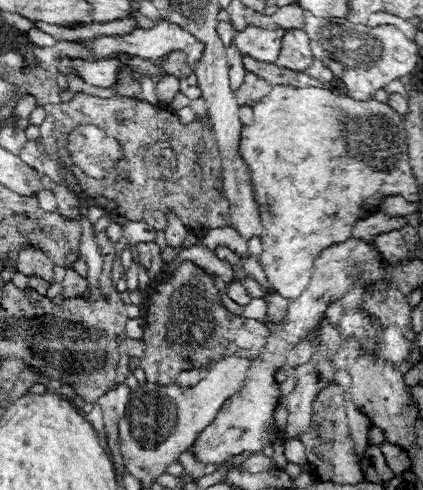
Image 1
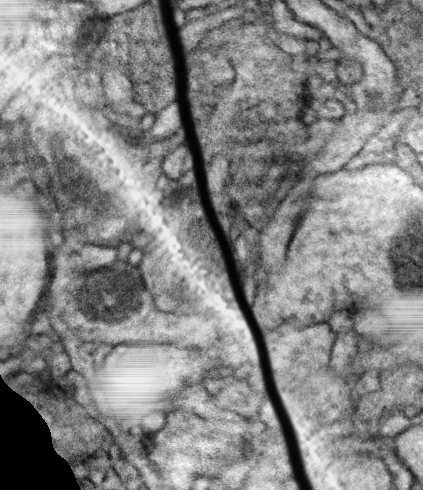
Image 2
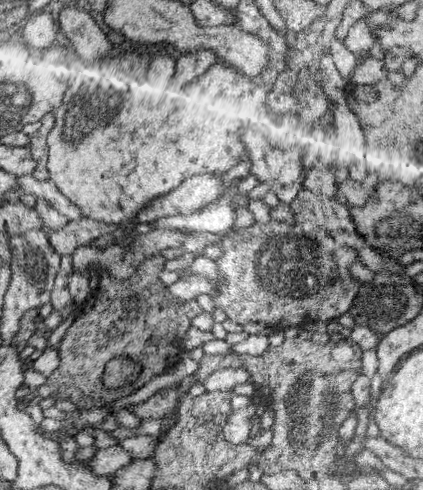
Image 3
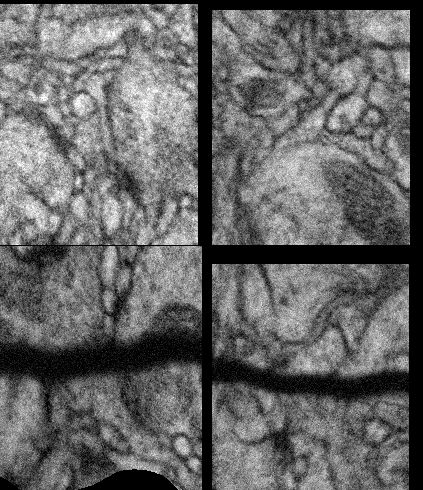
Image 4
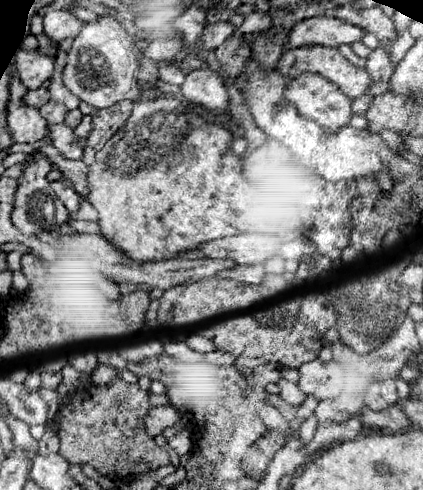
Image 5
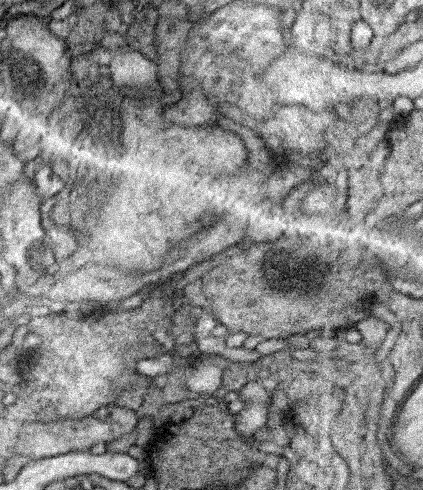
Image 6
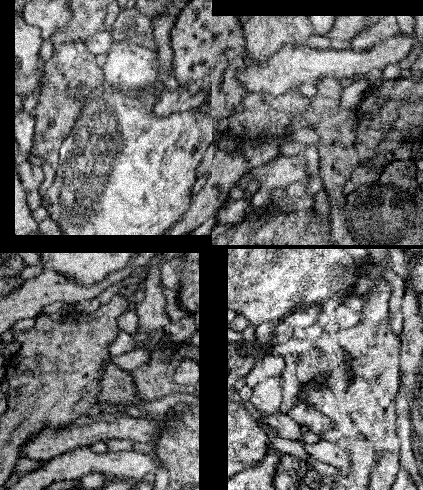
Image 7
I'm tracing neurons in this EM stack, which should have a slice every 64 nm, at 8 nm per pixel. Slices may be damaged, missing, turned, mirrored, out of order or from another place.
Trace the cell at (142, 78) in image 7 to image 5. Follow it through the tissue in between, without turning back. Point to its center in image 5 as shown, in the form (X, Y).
(201, 88)

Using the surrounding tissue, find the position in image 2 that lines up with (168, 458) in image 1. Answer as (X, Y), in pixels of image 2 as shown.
(90, 335)

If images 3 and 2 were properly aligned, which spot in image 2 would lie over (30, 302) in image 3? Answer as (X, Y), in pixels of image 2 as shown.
(368, 77)

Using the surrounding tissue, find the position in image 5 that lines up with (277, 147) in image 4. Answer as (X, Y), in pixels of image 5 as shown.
(99, 206)

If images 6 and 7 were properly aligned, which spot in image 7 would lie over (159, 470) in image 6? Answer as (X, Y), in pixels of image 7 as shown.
(166, 465)

